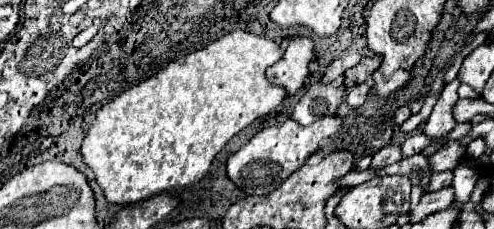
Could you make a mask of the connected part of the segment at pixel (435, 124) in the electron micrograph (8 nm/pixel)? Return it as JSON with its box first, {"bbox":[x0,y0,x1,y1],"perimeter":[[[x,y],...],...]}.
{"bbox":[422,78,460,156],"perimeter":[[[454,78],[452,82],[446,84],[446,88],[444,88],[442,96],[438,98],[428,122],[424,124],[424,134],[432,140],[432,144],[428,148],[424,148],[424,152],[422,152],[424,156],[432,156],[434,152],[438,152],[444,146],[444,142],[440,142],[440,140],[444,140],[452,132],[452,128],[456,126],[452,110],[458,102],[458,94],[456,94],[458,86],[460,86],[458,78]]]}

